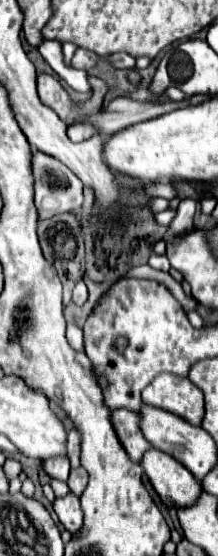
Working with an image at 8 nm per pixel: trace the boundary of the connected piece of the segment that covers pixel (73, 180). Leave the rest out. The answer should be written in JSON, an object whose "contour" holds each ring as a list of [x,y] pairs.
{"contour":[[[36,151],[32,157],[36,179],[36,207],[40,219],[74,211],[82,205],[82,181],[54,157]]]}

